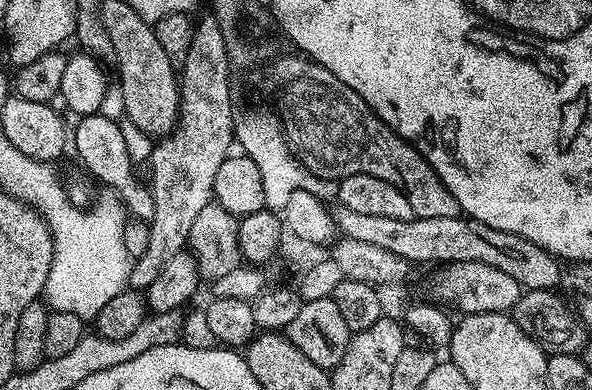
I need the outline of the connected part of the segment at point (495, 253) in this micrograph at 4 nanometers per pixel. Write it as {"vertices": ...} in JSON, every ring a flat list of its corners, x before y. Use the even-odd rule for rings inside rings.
{"vertices":[[340,204,334,205,331,213,336,233,340,237,376,244,387,252,395,252,395,256,410,264,416,262,491,264,491,268,499,268,499,272,511,276,511,280,518,282,525,290,553,290,561,281,562,263,543,248,539,248,539,244,531,244,531,240,523,236,515,236,511,232,479,224,479,220,468,216,431,216,394,220,388,216,366,216,364,212,354,212]]}

